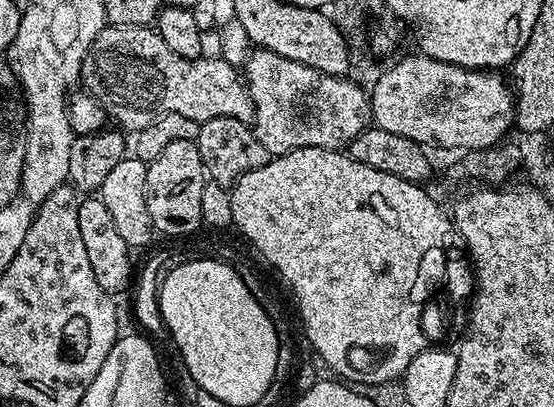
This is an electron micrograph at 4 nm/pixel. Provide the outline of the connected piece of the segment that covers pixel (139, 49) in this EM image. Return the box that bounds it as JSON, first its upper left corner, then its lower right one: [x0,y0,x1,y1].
[79,24,256,131]

